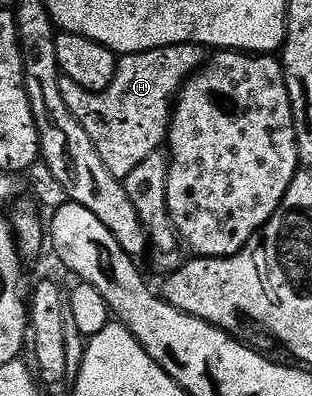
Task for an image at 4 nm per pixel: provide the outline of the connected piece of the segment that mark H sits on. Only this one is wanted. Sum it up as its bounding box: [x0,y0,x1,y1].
[60,42,207,180]

